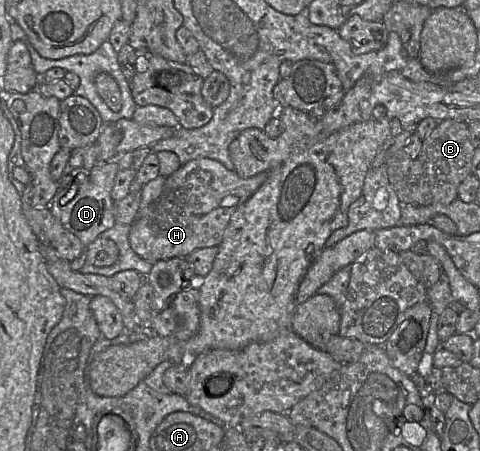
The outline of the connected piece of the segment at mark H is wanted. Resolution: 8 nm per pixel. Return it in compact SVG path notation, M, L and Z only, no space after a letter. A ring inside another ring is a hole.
M199 158L181 165L165 178L159 198L131 224L129 243L144 260L154 263L173 257L186 258L193 251L218 247L231 215L266 181L267 172L244 179L217 160Z

